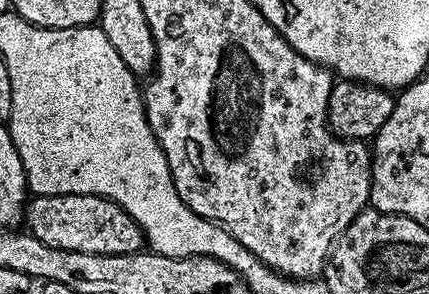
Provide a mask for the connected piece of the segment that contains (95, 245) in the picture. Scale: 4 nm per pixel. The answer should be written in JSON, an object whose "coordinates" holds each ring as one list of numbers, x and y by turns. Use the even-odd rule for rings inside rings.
{"coordinates":[[34,195,27,202,24,223,30,234,44,241,44,245,52,245,52,249,68,249,72,253,130,255,144,247,144,236,138,222,121,205,99,195]]}

